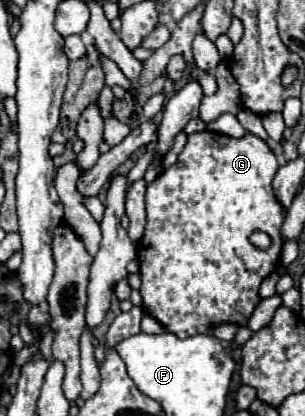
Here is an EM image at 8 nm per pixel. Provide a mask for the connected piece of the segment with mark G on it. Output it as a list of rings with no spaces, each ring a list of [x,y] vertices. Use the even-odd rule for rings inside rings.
[[[205,131],[189,135],[179,161],[147,187],[147,227],[137,245],[141,261],[139,291],[143,295],[143,311],[155,317],[167,331],[177,337],[191,337],[197,333],[209,333],[209,329],[219,323],[235,323],[239,327],[247,325],[259,303],[257,289],[261,281],[279,267],[283,245],[279,231],[287,211],[277,201],[271,187],[277,169],[279,165],[273,151],[253,133],[235,139]],[[253,231],[269,233],[273,239],[271,249],[261,251],[251,245],[249,235]]]

